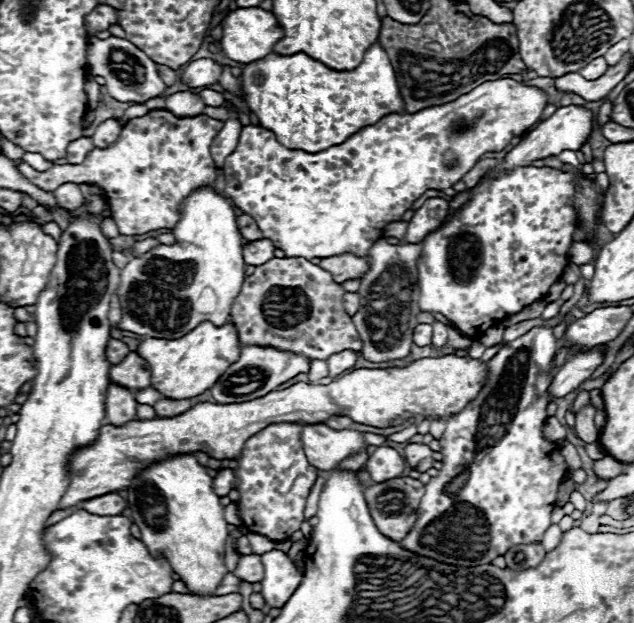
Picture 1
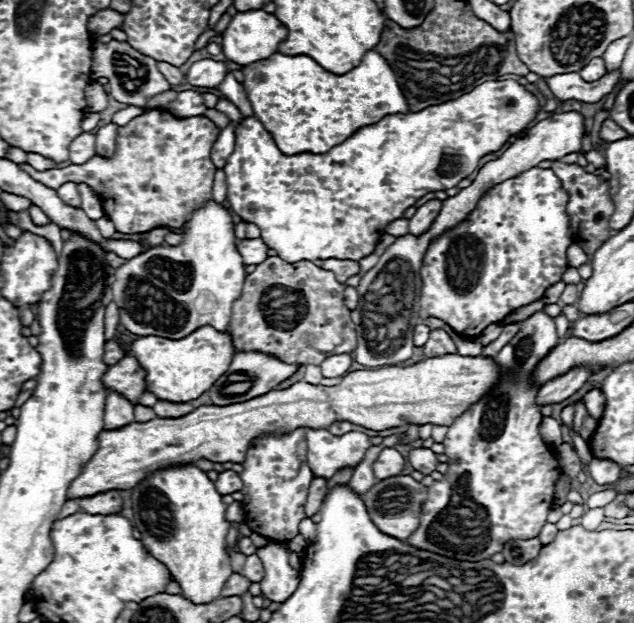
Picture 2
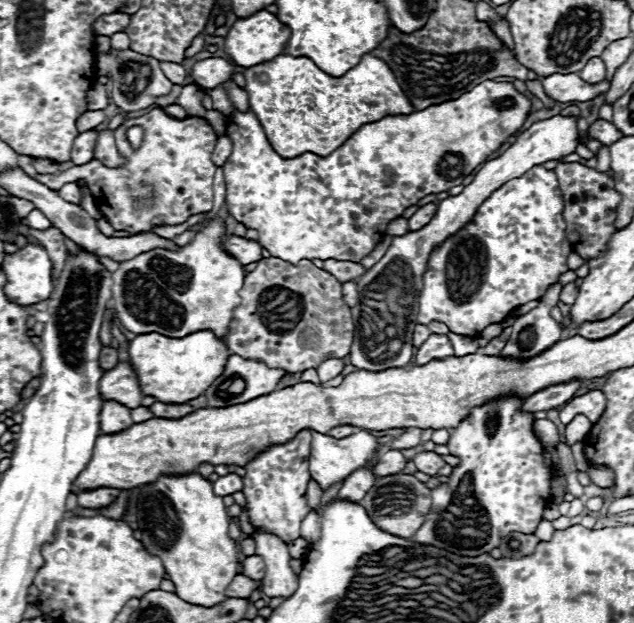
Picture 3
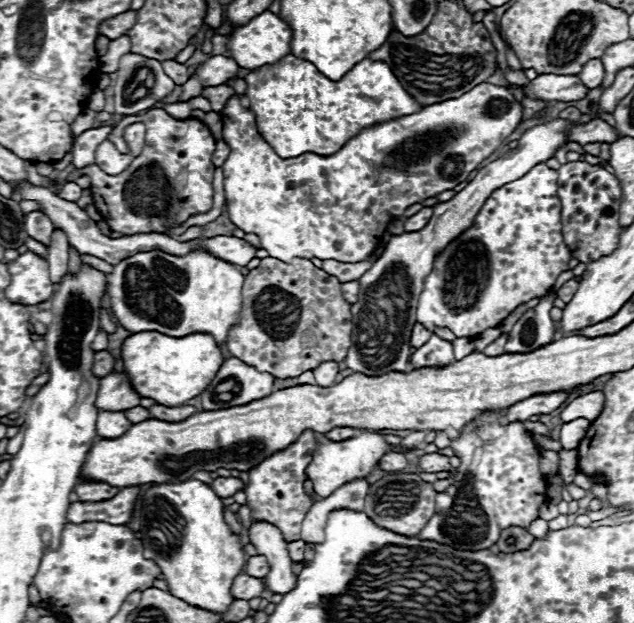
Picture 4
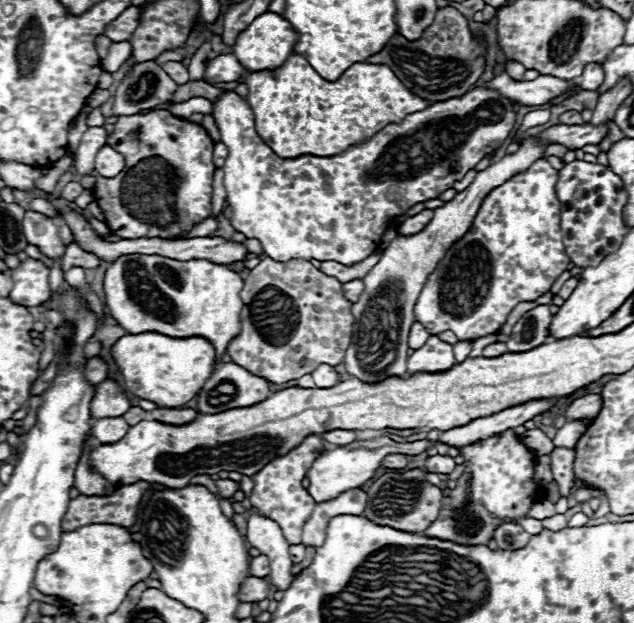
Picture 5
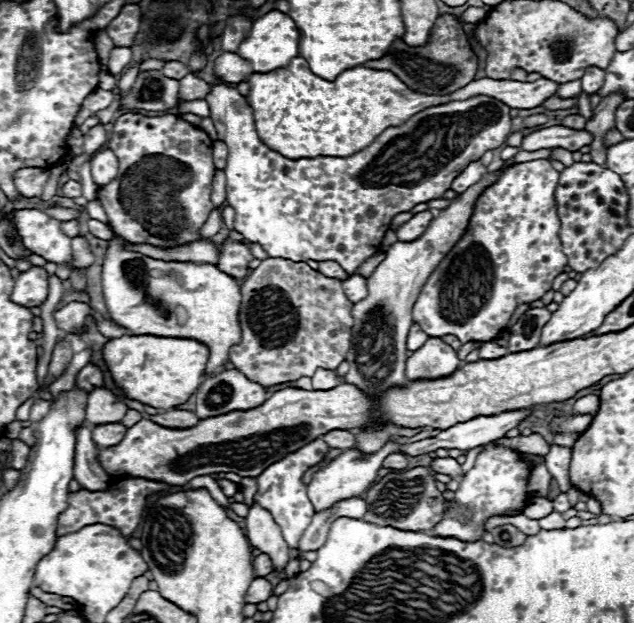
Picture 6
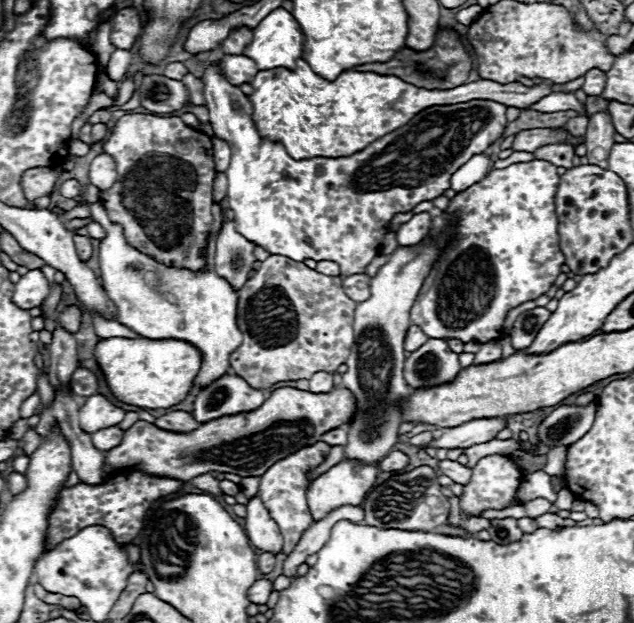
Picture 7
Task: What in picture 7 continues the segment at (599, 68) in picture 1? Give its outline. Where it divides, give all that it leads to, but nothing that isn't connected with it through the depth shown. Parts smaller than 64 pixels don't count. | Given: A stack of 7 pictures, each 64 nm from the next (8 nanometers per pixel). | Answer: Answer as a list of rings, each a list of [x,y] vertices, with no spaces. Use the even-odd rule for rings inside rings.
[[[596,68],[588,70],[582,88],[584,88],[584,92],[588,96],[600,96],[604,92],[604,88],[606,88],[606,72],[596,70]]]

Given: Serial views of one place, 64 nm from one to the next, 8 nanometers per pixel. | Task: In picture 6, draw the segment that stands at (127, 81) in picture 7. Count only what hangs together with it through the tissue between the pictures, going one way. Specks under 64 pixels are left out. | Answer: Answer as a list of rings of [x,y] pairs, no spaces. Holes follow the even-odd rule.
[[[137,63],[135,66],[131,67],[125,73],[122,74],[118,83],[118,89],[122,96],[125,96],[132,88],[138,75],[138,68],[140,64],[141,63]]]

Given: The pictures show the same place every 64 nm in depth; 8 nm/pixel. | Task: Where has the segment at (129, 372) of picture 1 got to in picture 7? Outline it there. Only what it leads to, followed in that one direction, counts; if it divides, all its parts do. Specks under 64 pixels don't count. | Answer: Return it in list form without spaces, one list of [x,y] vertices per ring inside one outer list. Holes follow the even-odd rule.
[[[88,396],[86,404],[80,408],[80,428],[88,434],[94,434],[96,430],[110,428],[120,424],[124,418],[124,412],[116,406],[112,406],[104,396]]]

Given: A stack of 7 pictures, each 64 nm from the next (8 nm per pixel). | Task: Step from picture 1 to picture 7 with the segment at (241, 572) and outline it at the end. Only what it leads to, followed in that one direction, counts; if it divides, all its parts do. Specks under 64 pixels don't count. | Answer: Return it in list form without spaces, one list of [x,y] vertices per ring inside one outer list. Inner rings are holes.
[[[262,552],[262,554],[258,556],[256,564],[258,564],[258,570],[260,570],[262,574],[268,574],[268,572],[273,570],[276,564],[276,556],[274,556],[272,552]]]

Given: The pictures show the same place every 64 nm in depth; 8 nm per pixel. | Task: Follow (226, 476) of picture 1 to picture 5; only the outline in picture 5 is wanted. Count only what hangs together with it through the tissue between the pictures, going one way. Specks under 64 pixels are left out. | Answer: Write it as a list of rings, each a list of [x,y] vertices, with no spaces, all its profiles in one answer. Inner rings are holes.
[[[218,480],[216,486],[218,486],[218,490],[224,498],[232,498],[232,494],[240,490],[240,484],[234,482],[234,480]]]

